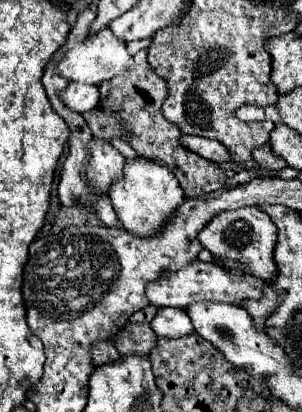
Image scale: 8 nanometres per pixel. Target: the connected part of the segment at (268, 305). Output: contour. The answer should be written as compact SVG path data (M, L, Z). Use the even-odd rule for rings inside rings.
M267 283L265 285L265 295L263 295L263 299L259 299L259 301L247 301L243 307L249 311L249 315L253 315L253 321L259 325L259 327L263 327L263 323L265 323L265 317L277 307L277 293L273 293L273 289L271 289L271 285Z

